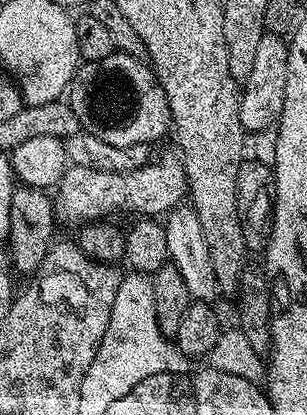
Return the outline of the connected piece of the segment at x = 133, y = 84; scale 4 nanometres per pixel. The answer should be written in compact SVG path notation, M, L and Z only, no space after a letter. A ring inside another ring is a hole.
M117 53L110 57L102 57L97 63L81 62L72 81L66 90L66 102L80 117L80 125L94 137L102 137L110 145L129 147L139 143L155 144L155 139L160 139L164 134L169 134L173 126L172 114L166 93L162 89L160 80L155 71L144 59L135 59L132 55Z

